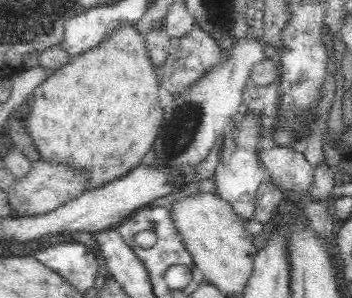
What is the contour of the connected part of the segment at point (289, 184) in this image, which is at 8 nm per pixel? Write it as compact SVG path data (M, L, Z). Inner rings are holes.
M269 142L262 147L259 156L263 168L270 171L273 182L278 187L288 192L304 192L309 195L314 170L302 151L298 152Z

